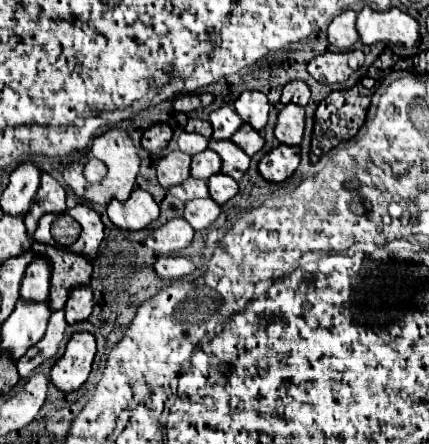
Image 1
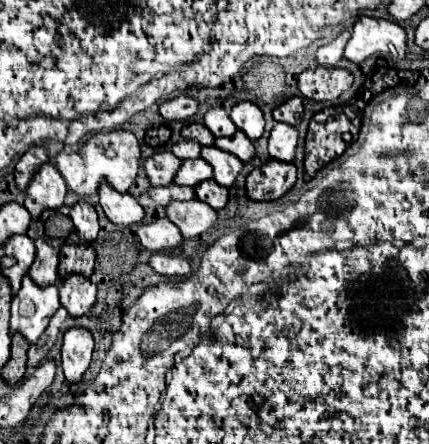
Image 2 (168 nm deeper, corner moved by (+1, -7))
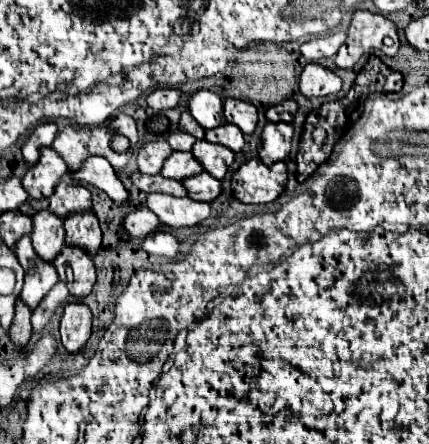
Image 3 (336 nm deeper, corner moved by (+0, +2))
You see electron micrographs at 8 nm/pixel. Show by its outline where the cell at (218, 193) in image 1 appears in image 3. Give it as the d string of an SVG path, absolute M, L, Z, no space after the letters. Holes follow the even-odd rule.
M200 173L184 179L184 187L188 189L188 197L194 201L214 201L222 191L222 181L208 173Z

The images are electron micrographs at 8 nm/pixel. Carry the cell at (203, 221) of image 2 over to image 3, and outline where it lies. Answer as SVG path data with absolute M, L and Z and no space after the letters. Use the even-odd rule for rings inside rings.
M150 193L148 207L158 215L160 223L164 223L172 229L194 227L210 217L210 203L194 201L190 197Z

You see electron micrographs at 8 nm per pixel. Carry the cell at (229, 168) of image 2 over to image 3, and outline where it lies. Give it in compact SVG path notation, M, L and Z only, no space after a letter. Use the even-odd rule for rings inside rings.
M204 139L194 143L192 153L204 165L204 169L216 179L224 179L228 167L234 161L234 151L230 151L224 145L216 145L216 143L204 141Z

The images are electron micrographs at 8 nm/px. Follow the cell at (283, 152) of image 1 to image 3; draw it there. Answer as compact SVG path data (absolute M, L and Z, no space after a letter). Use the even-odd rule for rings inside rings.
M250 159L234 173L232 189L242 203L270 203L284 191L286 179L286 163L268 167L260 159Z

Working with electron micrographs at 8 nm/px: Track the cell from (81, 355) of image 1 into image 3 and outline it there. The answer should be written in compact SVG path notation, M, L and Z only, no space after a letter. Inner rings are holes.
M70 303L64 307L64 317L60 321L62 345L68 353L78 353L86 341L90 339L92 329L92 313L86 305Z

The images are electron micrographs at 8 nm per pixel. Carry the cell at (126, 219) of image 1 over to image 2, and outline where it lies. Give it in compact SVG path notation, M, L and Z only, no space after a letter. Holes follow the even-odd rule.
M99 184L97 196L107 218L117 226L137 224L145 216L141 204L131 194L115 192L115 188L109 188L109 184Z

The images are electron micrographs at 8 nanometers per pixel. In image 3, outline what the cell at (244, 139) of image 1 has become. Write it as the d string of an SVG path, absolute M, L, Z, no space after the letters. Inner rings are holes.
M222 125L222 127L216 127L212 131L206 131L206 139L210 143L220 143L228 149L232 149L234 153L242 151L244 147L244 133L236 127L236 125Z

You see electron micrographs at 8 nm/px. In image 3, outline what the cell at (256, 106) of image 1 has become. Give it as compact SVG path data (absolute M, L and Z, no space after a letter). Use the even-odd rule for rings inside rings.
M232 97L224 101L224 117L228 123L240 127L242 133L252 133L256 129L256 123L258 123L256 107L248 101L232 99Z

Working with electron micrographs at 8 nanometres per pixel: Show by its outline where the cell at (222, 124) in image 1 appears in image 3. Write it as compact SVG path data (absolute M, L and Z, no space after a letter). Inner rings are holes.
M196 91L188 103L190 115L204 127L204 129L214 129L226 123L224 119L224 109L222 109L222 99L212 93L212 91Z

